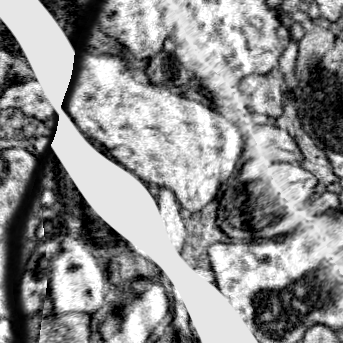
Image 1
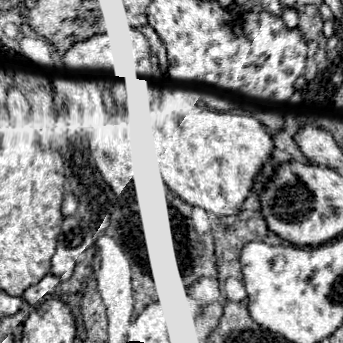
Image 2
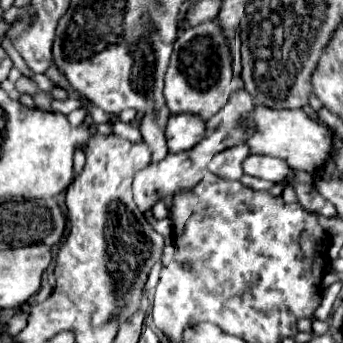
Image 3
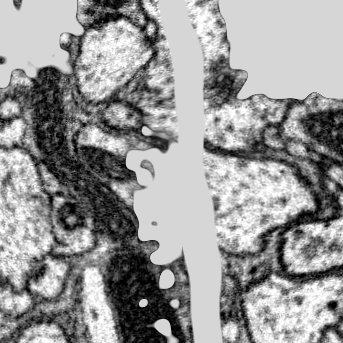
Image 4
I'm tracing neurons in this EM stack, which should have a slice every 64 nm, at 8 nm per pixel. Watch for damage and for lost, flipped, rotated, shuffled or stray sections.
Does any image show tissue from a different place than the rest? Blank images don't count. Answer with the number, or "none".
3

